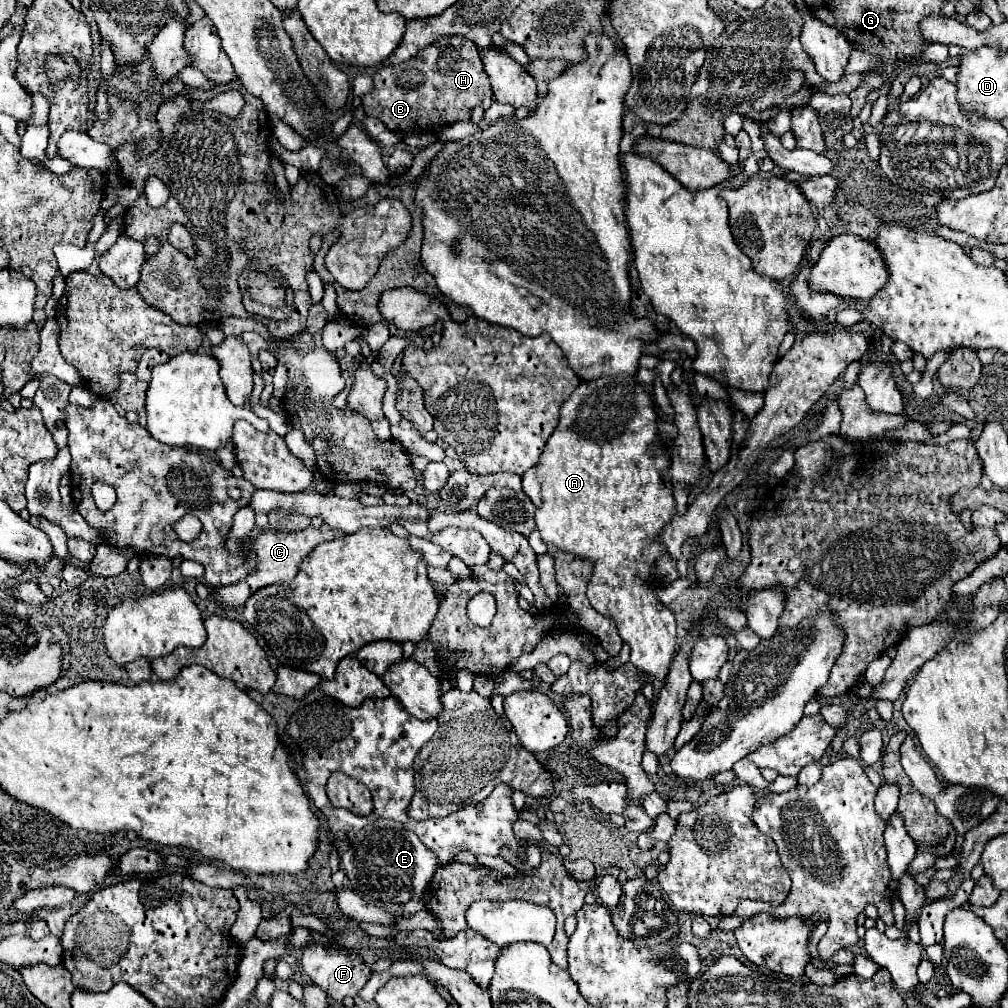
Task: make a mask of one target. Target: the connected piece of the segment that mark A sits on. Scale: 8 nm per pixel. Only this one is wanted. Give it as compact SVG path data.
M617 374L581 382L561 406L561 420L549 436L537 466L523 476L523 492L537 508L535 522L541 540L549 548L565 550L593 562L587 598L599 614L615 620L621 638L631 646L631 664L649 676L665 680L671 658L675 656L677 636L675 616L657 596L663 582L655 574L653 554L667 554L665 546L659 544L659 536L675 516L675 498L669 478L669 454L655 444L657 416L653 406L651 394L635 376Z

